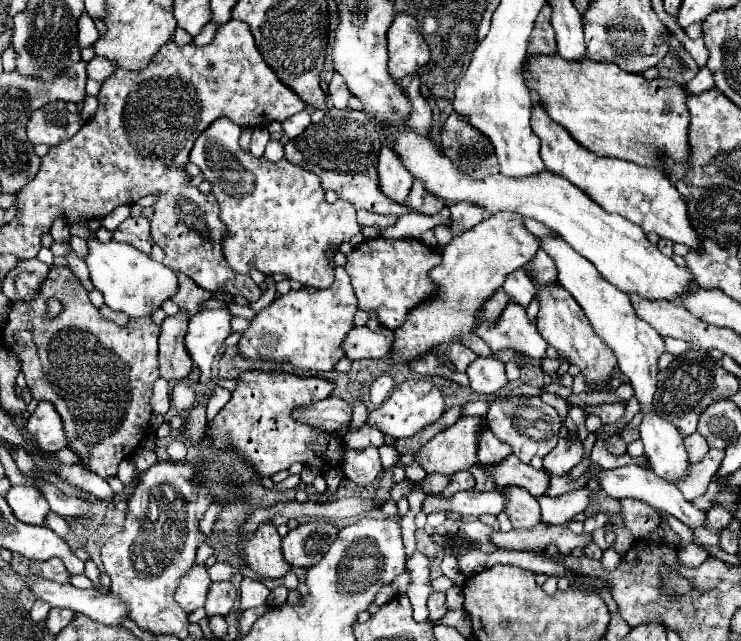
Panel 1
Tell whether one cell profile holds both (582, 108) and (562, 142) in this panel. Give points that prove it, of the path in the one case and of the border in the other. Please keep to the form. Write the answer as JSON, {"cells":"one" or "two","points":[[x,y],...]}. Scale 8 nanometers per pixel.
{"cells":"two","points":[[535,103],[542,105],[550,119],[564,127],[582,147],[593,151],[596,155],[617,157],[624,161],[631,161],[632,163],[642,165]]}

